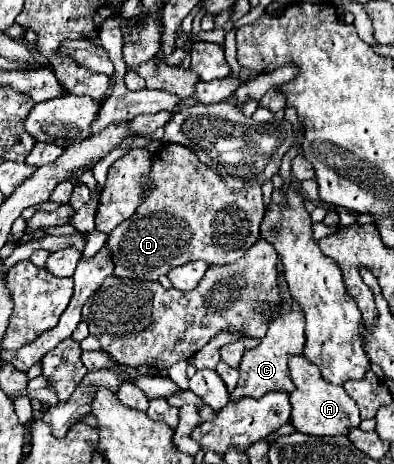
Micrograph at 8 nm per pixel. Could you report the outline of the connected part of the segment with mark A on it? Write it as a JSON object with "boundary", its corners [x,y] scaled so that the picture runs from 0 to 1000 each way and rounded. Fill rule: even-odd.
{"boundary":[[[772,765],[736,774],[736,808],[751,830],[751,843],[736,847],[736,869],[741,869],[736,916],[751,929],[777,938],[827,942],[827,938],[878,938],[893,920],[914,916],[904,864],[873,843],[873,834],[843,834],[843,825],[822,821],[812,795],[792,787]]]}

